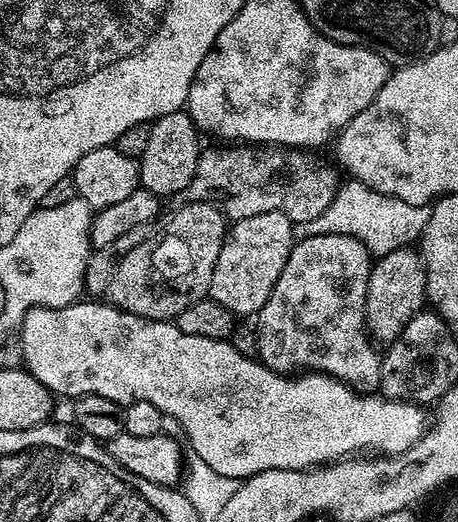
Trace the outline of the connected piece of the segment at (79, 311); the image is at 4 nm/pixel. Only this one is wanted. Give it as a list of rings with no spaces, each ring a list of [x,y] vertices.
[[[77,301],[68,307],[36,307],[29,311],[24,317],[23,323],[18,328],[20,335],[20,355],[24,358],[23,366],[42,385],[46,385],[48,390],[60,395],[72,395],[79,397],[81,395],[97,395],[106,397],[110,401],[121,405],[127,405],[134,401],[150,401],[169,420],[172,419],[188,434],[188,439],[192,442],[190,447],[191,454],[202,457],[214,473],[222,477],[230,477],[237,481],[249,479],[252,475],[262,473],[266,469],[290,469],[291,471],[306,471],[321,465],[337,462],[341,459],[347,459],[355,456],[357,453],[364,453],[369,447],[369,452],[379,453],[384,457],[401,455],[403,451],[408,451],[414,444],[421,439],[426,433],[426,419],[419,406],[415,403],[398,403],[394,399],[386,399],[379,394],[362,395],[347,387],[344,383],[330,378],[329,375],[319,373],[296,373],[289,377],[287,374],[272,371],[265,367],[263,363],[256,359],[247,359],[238,349],[232,347],[231,342],[222,339],[211,339],[210,337],[194,337],[182,333],[182,329],[176,327],[175,322],[161,321],[159,319],[143,319],[137,315],[131,315],[125,311],[120,311],[116,307],[109,305],[104,301],[88,301],[84,303]]]

